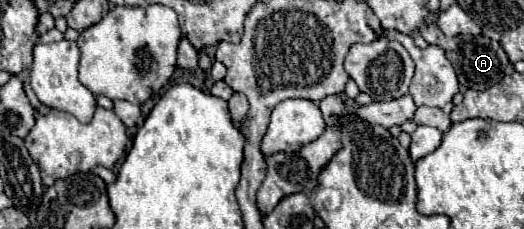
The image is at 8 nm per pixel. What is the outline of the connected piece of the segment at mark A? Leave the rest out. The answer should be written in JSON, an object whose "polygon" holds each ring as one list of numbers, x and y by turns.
{"polygon":[[434,23,426,25,420,29,420,35,430,43,430,45,438,45,446,51,448,59,452,61,458,81,460,85,464,85,466,89,478,89,478,91,486,91,492,85,496,85,502,77,504,77,504,69,508,67,508,57,504,53,504,49,500,47,498,41,492,41,484,35,480,37,470,37,470,35,458,35,458,37,446,37]]}

